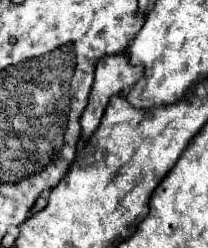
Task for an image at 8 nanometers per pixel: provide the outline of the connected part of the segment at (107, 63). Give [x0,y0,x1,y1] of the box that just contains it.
[81,54,143,140]

